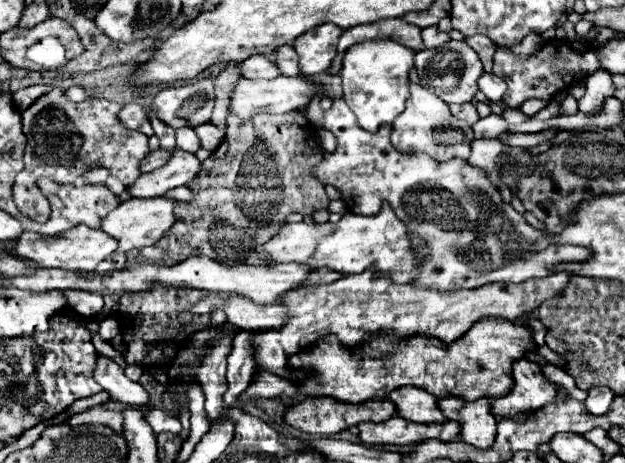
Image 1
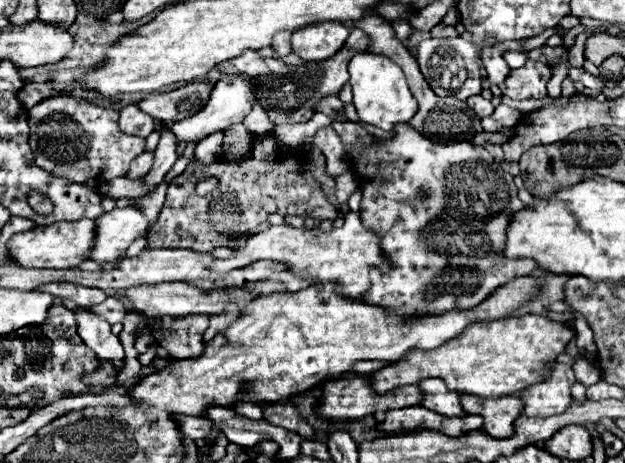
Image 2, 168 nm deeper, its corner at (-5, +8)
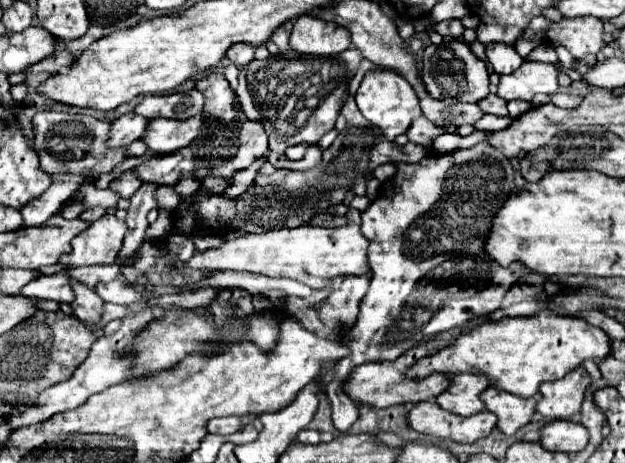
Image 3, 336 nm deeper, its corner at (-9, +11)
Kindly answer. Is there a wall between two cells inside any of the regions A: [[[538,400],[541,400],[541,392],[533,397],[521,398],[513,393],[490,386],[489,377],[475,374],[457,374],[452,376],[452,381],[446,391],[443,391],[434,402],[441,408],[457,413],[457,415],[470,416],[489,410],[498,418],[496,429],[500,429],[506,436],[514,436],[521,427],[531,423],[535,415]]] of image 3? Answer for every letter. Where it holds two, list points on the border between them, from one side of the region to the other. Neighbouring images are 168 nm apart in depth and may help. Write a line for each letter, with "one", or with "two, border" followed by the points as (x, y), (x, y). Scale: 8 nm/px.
A: two, border (490, 386), (480, 395), (480, 399), (486, 409)

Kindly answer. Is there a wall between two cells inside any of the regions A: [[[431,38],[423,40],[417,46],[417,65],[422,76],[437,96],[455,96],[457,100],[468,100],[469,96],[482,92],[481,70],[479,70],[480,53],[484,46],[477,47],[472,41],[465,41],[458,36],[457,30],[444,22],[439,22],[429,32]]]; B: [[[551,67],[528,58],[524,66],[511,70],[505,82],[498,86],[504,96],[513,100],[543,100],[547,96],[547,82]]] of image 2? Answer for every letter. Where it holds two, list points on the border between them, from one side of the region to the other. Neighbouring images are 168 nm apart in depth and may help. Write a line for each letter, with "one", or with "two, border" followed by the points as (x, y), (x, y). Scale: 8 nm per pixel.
A: two, border (458, 36), (444, 38), (431, 38)
B: one

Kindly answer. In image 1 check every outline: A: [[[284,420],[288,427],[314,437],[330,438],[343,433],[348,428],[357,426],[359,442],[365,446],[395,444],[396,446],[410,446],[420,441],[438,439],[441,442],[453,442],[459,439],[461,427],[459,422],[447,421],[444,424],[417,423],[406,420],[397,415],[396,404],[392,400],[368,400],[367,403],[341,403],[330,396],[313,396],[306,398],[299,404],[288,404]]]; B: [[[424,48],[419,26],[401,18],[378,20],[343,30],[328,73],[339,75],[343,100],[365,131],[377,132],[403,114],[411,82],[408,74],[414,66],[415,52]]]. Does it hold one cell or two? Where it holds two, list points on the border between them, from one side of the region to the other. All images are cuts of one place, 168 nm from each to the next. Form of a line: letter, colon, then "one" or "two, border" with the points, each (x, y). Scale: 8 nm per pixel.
A: two, border (396, 415), (392, 414), (382, 421), (363, 421), (356, 425)
B: two, border (414, 53), (407, 46), (392, 39), (362, 41), (355, 43), (345, 53), (339, 74)

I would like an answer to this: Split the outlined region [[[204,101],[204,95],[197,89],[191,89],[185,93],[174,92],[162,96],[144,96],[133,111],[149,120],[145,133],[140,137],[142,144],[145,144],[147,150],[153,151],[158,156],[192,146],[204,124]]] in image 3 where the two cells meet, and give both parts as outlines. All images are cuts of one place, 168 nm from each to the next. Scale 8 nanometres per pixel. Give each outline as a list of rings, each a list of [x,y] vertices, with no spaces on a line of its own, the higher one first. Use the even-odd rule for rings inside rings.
[[[197,89],[185,93],[144,96],[133,112],[147,120],[164,118],[183,121],[198,114],[203,115],[204,101],[204,95]]]
[[[202,114],[183,121],[152,119],[149,120],[147,129],[140,140],[147,146],[147,150],[153,151],[158,156],[165,155],[176,149],[192,146],[203,124],[204,116]]]

